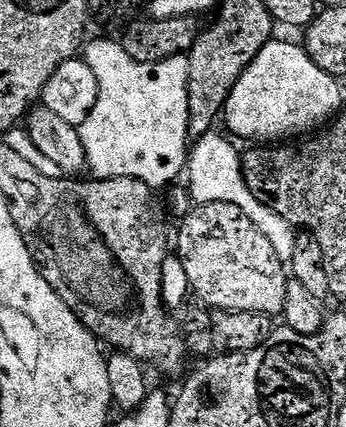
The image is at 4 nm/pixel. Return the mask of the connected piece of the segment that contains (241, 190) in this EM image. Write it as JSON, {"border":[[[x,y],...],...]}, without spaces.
{"border":[[[220,131],[207,133],[193,144],[196,146],[193,147],[192,158],[188,161],[188,182],[186,182],[186,188],[193,202],[205,205],[221,201],[238,207],[238,211],[247,215],[250,223],[254,223],[254,227],[258,227],[258,231],[262,231],[262,235],[270,239],[270,247],[274,247],[278,259],[290,263],[294,259],[297,230],[286,219],[282,219],[282,215],[278,215],[269,205],[265,205],[252,194],[244,178],[241,150],[233,149],[231,145],[233,142],[223,132],[221,133]]]}

